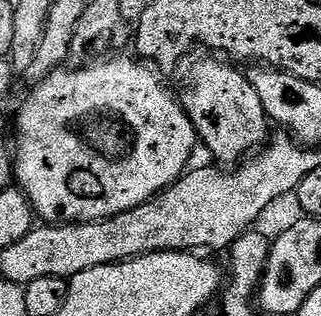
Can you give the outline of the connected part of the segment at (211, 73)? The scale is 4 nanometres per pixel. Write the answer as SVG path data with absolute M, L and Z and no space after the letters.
M210 58L214 59L198 59L183 69L180 102L192 121L201 146L210 150L214 158L211 160L218 165L238 165L251 152L263 146L268 120L264 105L260 105L260 96L256 94L256 89L252 89L249 74L221 58Z

